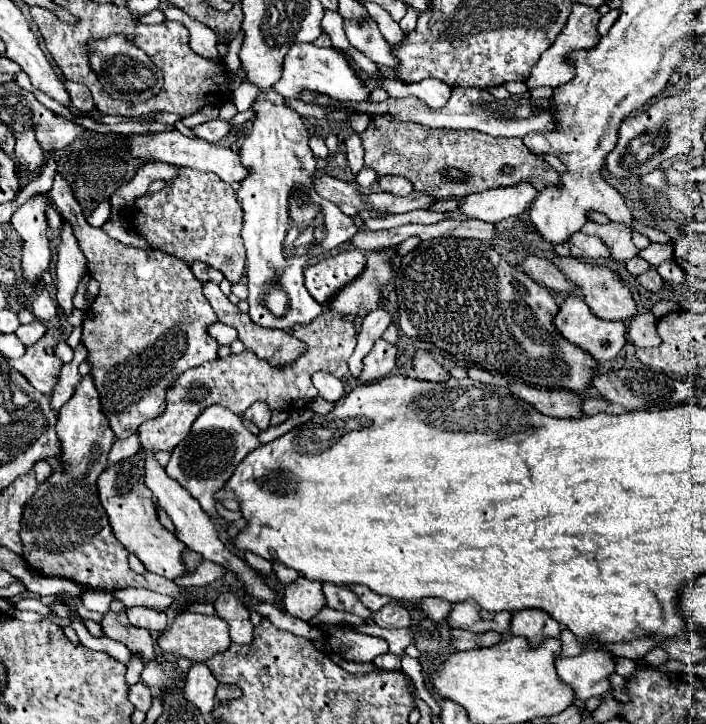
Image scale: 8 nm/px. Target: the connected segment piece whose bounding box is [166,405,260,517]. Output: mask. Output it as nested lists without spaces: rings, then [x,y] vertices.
[[[210,405],[204,409],[204,413],[200,413],[200,417],[196,417],[188,437],[174,447],[172,457],[166,465],[166,473],[176,479],[186,491],[190,491],[190,495],[200,501],[202,509],[210,517],[216,517],[214,493],[224,489],[236,465],[258,445],[258,437],[244,427],[242,419],[236,413],[220,405]]]

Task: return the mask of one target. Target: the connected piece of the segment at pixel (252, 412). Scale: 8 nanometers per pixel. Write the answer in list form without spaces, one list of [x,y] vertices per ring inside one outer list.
[[[256,401],[250,409],[246,409],[246,413],[244,413],[244,417],[248,419],[248,421],[252,421],[258,429],[268,429],[270,427],[270,407],[266,405],[266,403],[262,403],[262,401]]]

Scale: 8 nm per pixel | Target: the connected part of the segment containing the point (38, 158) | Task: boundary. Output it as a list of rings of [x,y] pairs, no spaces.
[[[28,127],[26,131],[16,133],[16,151],[14,151],[14,159],[28,171],[36,171],[42,163],[44,163],[44,151],[34,135],[34,127]]]

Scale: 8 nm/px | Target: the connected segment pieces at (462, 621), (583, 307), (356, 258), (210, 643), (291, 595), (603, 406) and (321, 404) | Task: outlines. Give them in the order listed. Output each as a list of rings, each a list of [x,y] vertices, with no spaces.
[[[462,601],[452,607],[452,613],[448,615],[448,623],[454,629],[466,629],[472,633],[484,633],[484,631],[498,631],[508,635],[510,629],[510,611],[500,611],[500,613],[490,613],[482,607],[478,607],[474,601]]]
[[[570,295],[564,299],[564,303],[558,309],[558,315],[554,317],[554,327],[556,331],[570,343],[574,343],[576,347],[580,347],[582,351],[590,353],[596,361],[610,361],[614,359],[620,349],[626,343],[626,327],[620,321],[604,321],[592,315],[590,307],[586,305],[586,301],[582,297]]]
[[[358,249],[322,259],[320,263],[304,269],[306,289],[318,303],[326,305],[328,299],[336,293],[336,289],[342,289],[342,285],[346,285],[362,273],[364,265],[366,257]]]
[[[190,611],[176,615],[170,629],[158,637],[158,645],[166,655],[184,657],[190,661],[208,661],[212,655],[228,649],[230,643],[232,641],[228,635],[228,623],[224,619],[220,619],[218,615],[200,615]]]
[[[298,577],[294,583],[284,585],[284,605],[290,615],[302,621],[310,621],[326,605],[322,585],[318,581]]]
[[[586,399],[586,401],[582,403],[582,411],[584,411],[586,415],[598,415],[598,413],[606,411],[608,405],[610,405],[610,403],[608,403],[606,399]]]
[[[316,397],[316,399],[312,399],[310,401],[310,405],[308,405],[316,415],[326,415],[332,407],[334,407],[334,403],[328,403],[328,401],[324,401],[322,397]]]

